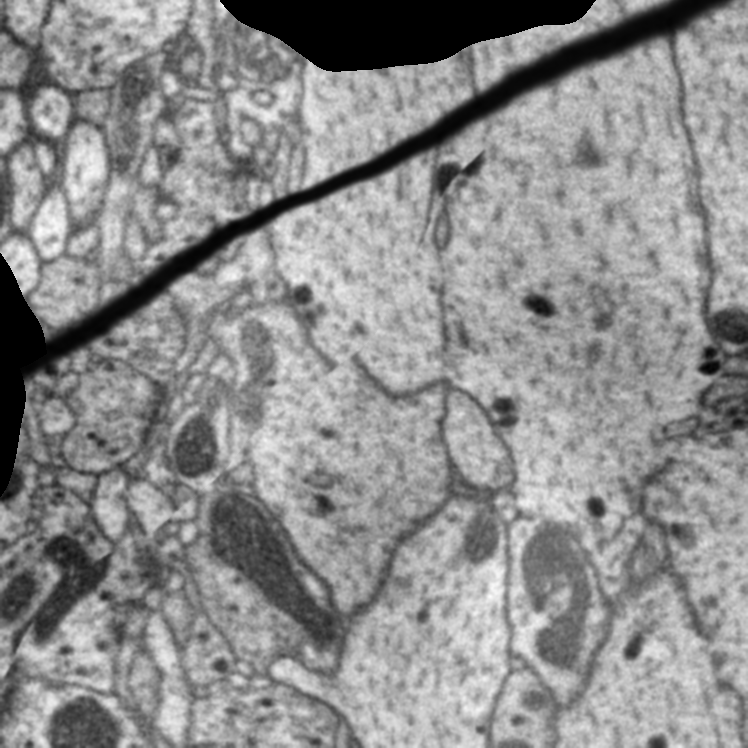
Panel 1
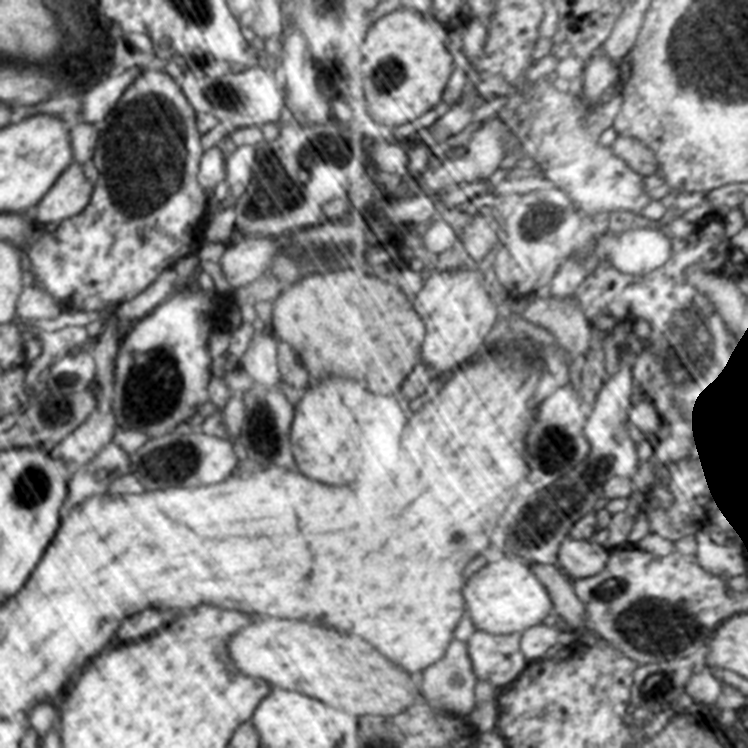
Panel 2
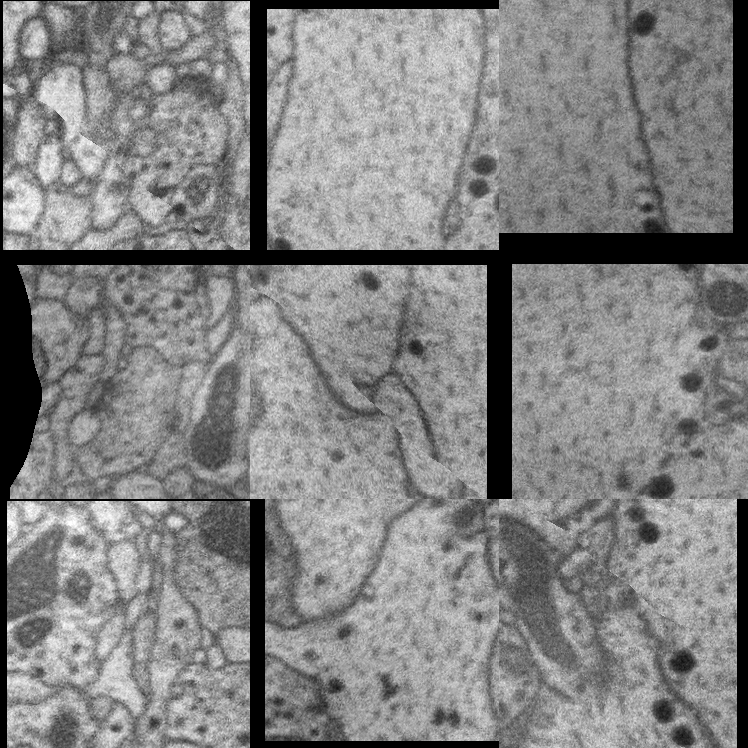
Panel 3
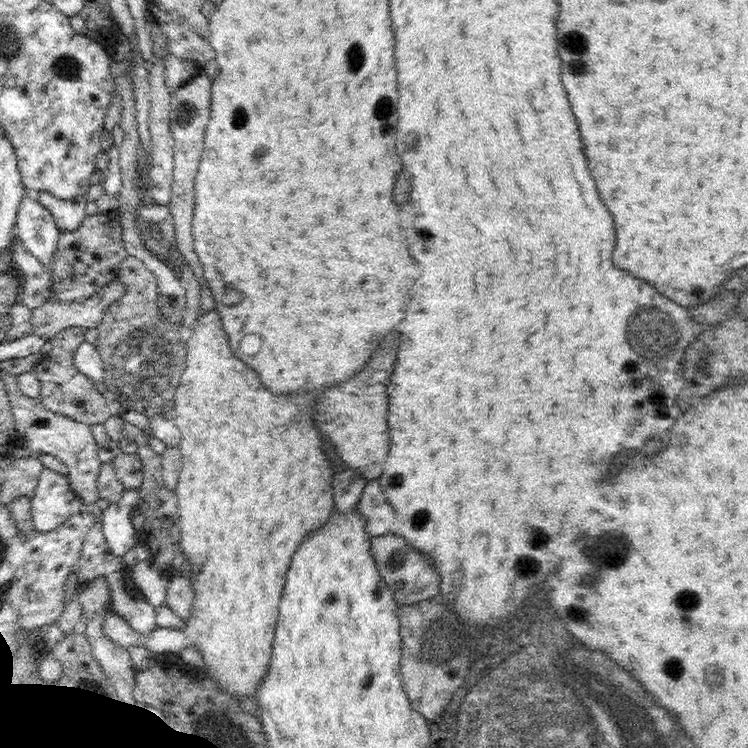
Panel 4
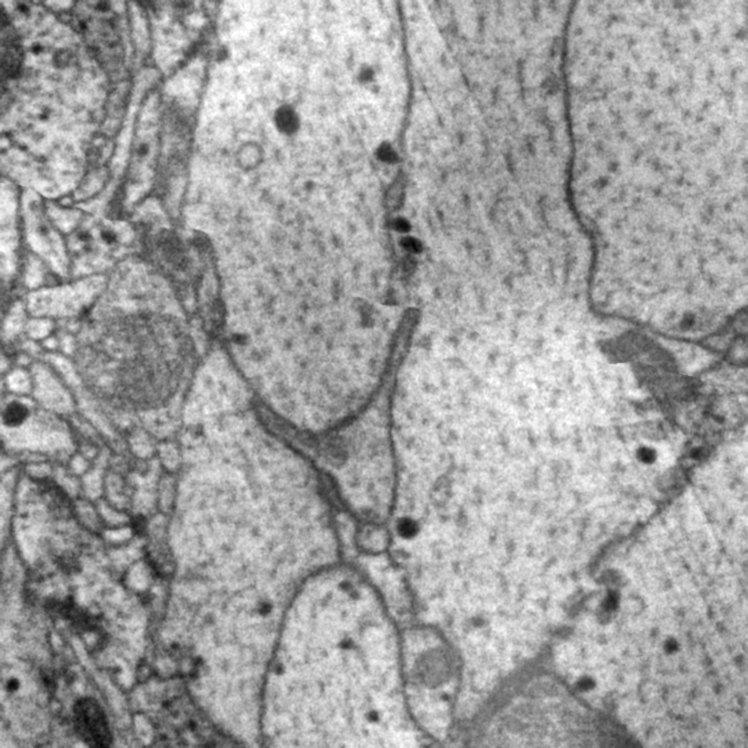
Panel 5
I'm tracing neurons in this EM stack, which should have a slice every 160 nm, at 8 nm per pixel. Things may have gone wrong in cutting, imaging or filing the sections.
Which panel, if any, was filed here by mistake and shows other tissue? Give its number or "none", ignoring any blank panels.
2

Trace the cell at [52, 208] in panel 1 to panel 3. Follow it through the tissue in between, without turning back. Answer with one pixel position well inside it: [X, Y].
[51, 155]

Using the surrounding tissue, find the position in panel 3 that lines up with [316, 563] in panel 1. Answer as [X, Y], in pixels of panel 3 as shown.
[311, 531]

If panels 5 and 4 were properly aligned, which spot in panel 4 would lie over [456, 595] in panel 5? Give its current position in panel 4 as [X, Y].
[443, 574]

